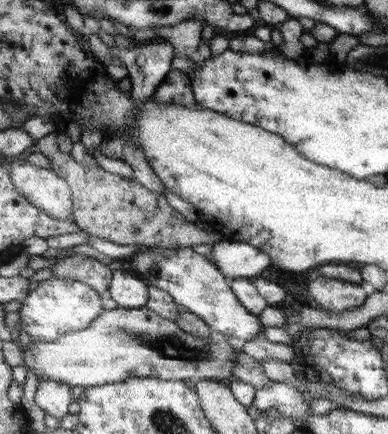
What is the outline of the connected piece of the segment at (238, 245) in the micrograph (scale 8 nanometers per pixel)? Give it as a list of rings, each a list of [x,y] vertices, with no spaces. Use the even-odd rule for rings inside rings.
[[[224,238],[211,245],[210,259],[226,276],[235,279],[258,276],[272,265],[270,256],[265,252],[237,238]]]

